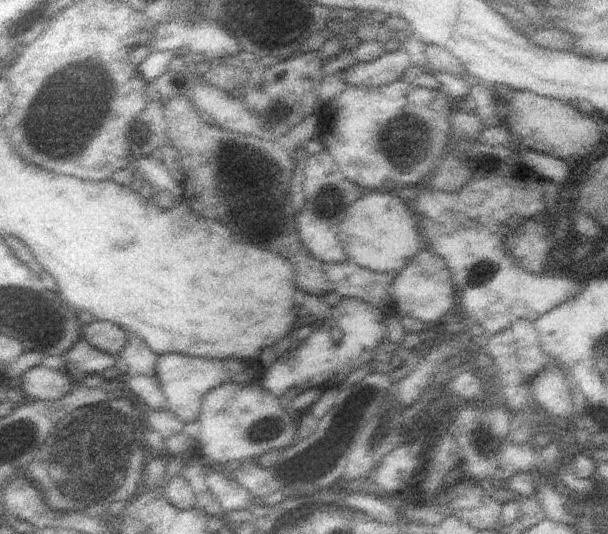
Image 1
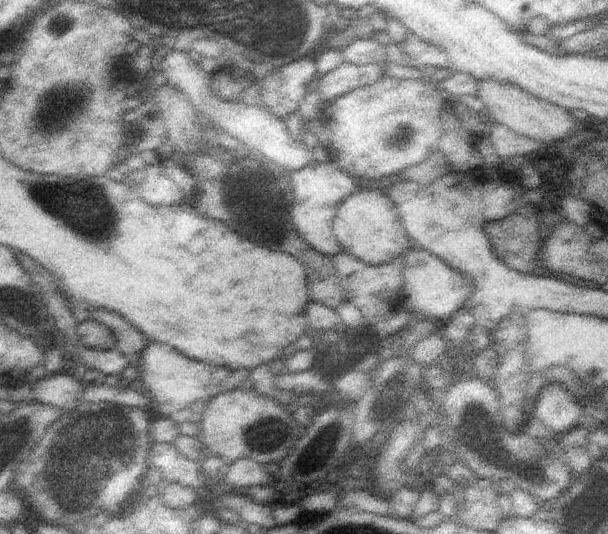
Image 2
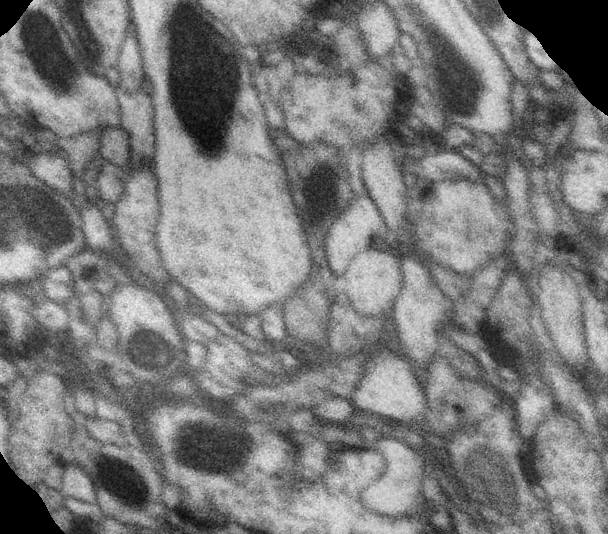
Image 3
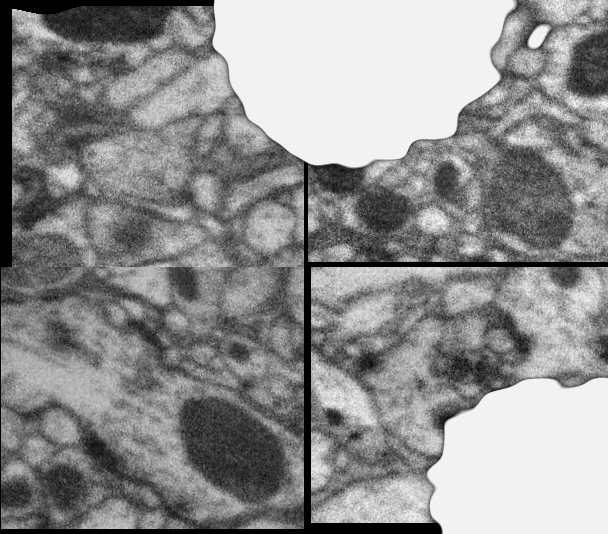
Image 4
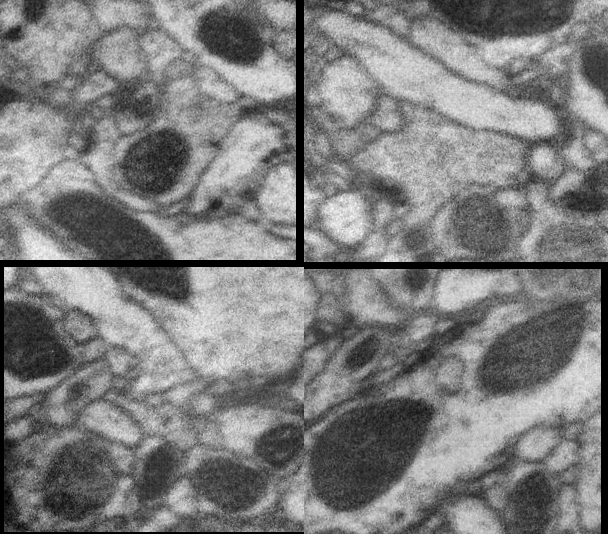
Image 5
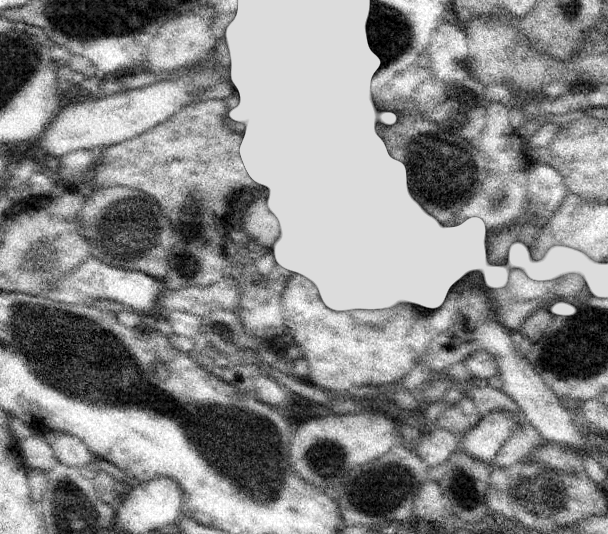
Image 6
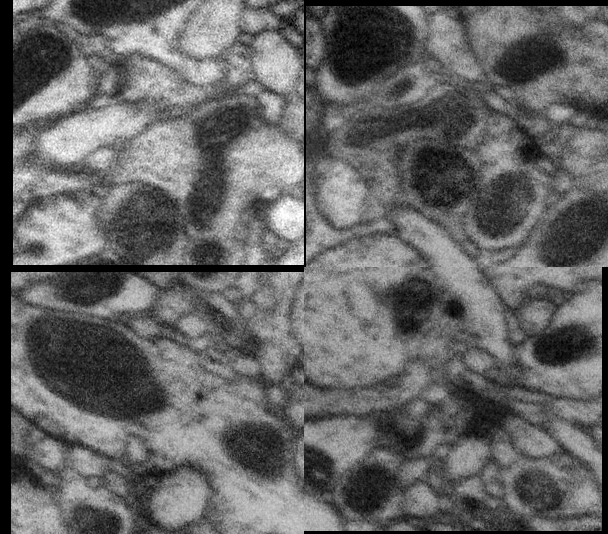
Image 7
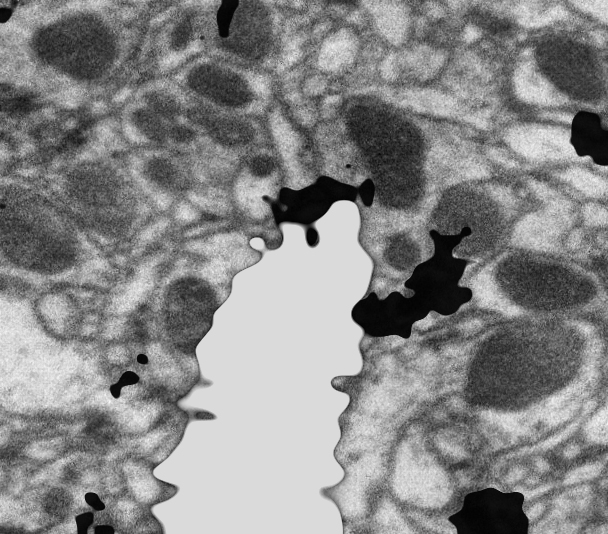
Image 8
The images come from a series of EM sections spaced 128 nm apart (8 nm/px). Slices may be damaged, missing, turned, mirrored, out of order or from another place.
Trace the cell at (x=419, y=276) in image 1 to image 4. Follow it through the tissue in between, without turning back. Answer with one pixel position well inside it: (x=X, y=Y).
(x=146, y=275)

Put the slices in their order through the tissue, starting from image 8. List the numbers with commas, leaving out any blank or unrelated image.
8, 7, 6, 5, 4, 3, 2, 1

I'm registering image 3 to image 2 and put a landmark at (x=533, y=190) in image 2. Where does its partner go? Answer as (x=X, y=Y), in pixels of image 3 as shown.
(x=510, y=394)

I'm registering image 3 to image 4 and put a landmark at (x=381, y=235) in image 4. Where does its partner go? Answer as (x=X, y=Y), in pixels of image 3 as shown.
(x=72, y=363)

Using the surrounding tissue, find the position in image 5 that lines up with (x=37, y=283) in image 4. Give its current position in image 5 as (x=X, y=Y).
(x=563, y=290)

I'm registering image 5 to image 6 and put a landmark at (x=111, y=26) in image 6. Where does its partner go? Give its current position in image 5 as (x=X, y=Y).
(x=495, y=21)

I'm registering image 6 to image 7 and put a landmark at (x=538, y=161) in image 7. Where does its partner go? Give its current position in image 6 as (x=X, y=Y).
(x=537, y=155)

